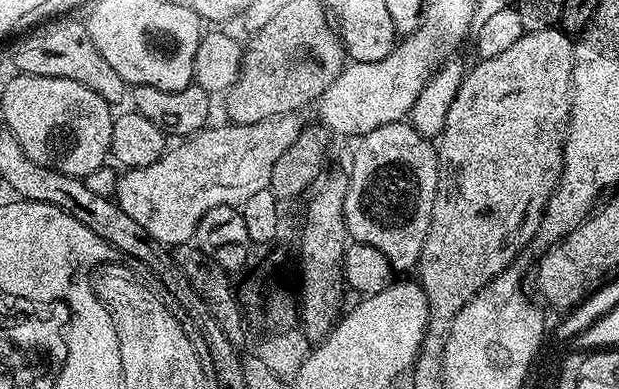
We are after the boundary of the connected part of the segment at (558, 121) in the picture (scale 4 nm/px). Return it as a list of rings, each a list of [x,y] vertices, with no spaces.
[[[562,27],[546,28],[536,32],[524,32],[509,50],[497,54],[497,58],[480,59],[475,69],[468,71],[459,83],[457,98],[453,98],[453,106],[449,106],[449,114],[445,118],[443,133],[437,138],[439,153],[439,177],[437,178],[437,194],[433,198],[433,218],[429,222],[429,234],[425,238],[425,246],[421,246],[421,258],[417,265],[417,282],[425,290],[427,312],[435,312],[439,320],[447,320],[447,316],[455,316],[490,280],[512,267],[515,255],[530,240],[536,239],[539,223],[543,221],[543,212],[547,209],[549,198],[559,184],[563,173],[563,143],[567,137],[567,123],[571,121],[571,79],[573,78],[573,54],[575,40]]]

